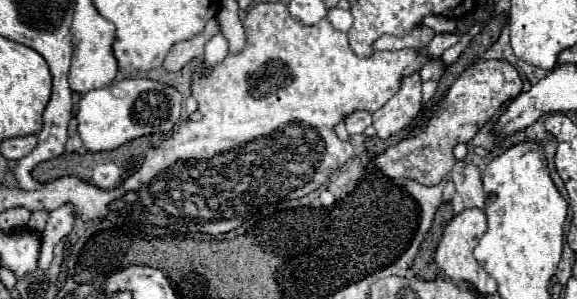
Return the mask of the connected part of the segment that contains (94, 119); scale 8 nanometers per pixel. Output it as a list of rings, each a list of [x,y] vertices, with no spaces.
[[[123,79],[85,93],[77,107],[77,131],[87,151],[111,151],[151,133],[165,133],[181,117],[181,93],[151,79]]]

